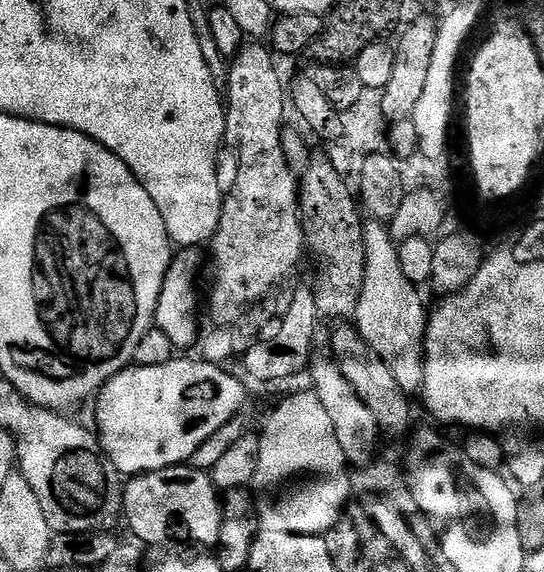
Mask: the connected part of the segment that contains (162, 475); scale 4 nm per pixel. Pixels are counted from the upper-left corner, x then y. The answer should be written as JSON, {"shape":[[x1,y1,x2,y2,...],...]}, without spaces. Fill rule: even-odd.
{"shape":[[191,464,167,466,164,470,129,477,123,488,122,518,125,523,128,521,137,543,160,548,171,543,168,541,172,534,177,543,195,544,200,548,212,548,219,543,224,508,216,485,205,471,196,470]]}

